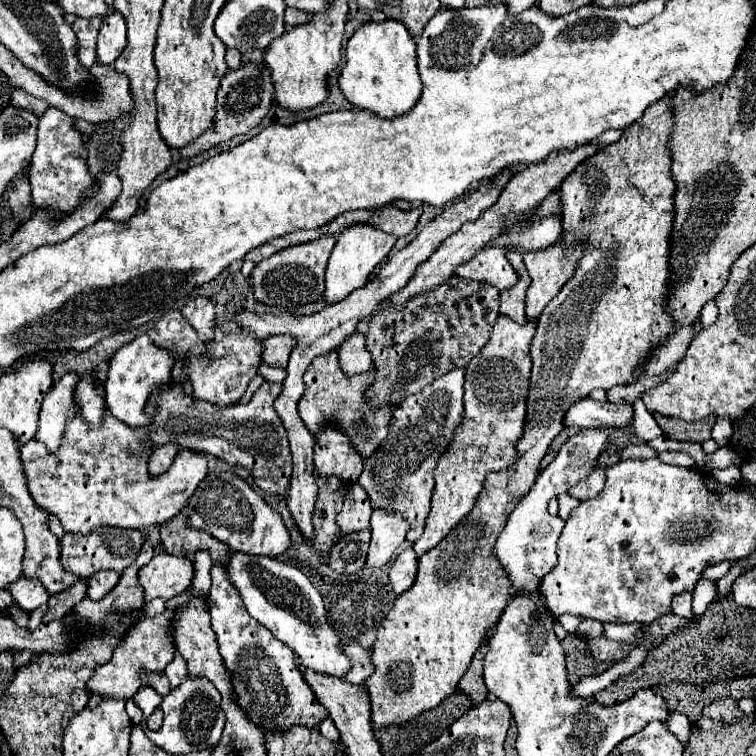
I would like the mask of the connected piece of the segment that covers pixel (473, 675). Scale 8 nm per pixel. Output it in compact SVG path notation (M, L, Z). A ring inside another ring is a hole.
M481 645L481 649L475 653L467 673L459 681L459 689L473 699L473 705L479 705L487 699L487 687L485 687L483 677L481 677L481 669L483 669L481 661L483 661L485 653L487 653L487 645Z

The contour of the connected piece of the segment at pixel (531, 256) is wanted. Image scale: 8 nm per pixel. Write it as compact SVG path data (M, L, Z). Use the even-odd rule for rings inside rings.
M563 237L555 247L543 251L523 253L523 263L531 277L527 289L527 319L539 319L547 303L561 291L561 285L571 277L573 267L581 259L583 245L575 251L567 251Z

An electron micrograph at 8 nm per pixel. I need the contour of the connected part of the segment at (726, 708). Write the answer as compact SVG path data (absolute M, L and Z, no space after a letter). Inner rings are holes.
M719 699L713 701L711 705L707 705L703 709L703 715L713 719L713 721L725 721L725 723L733 723L737 719L743 717L743 711L739 709L735 699Z

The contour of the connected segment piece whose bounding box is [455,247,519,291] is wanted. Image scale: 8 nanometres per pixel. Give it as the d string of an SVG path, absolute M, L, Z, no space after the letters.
M491 247L479 251L475 257L465 261L455 269L455 275L469 279L469 281L479 281L479 283L489 283L495 289L503 291L513 287L519 281L519 275L515 267L507 261L505 251Z

